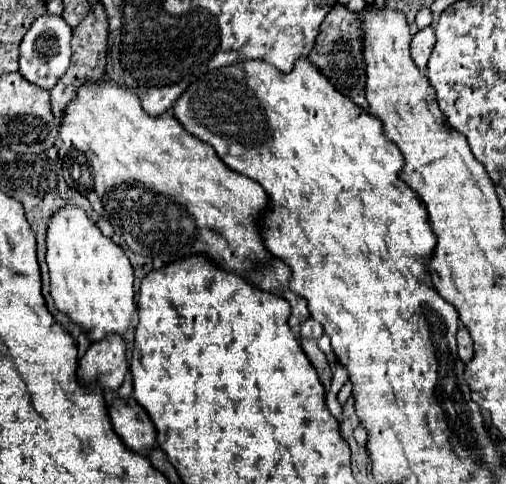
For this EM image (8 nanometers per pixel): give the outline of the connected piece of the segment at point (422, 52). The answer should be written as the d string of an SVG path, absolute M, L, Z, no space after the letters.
M426 27L412 37L412 59L420 71L426 71L426 63L428 63L428 57L432 53L434 41L436 41L436 37L434 37L432 27Z

